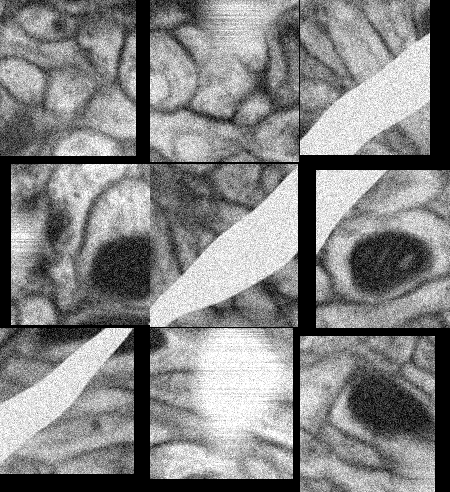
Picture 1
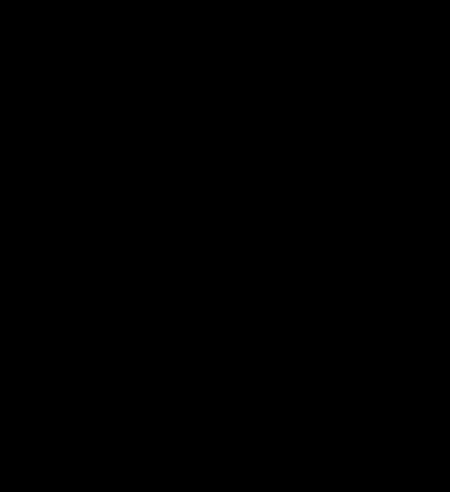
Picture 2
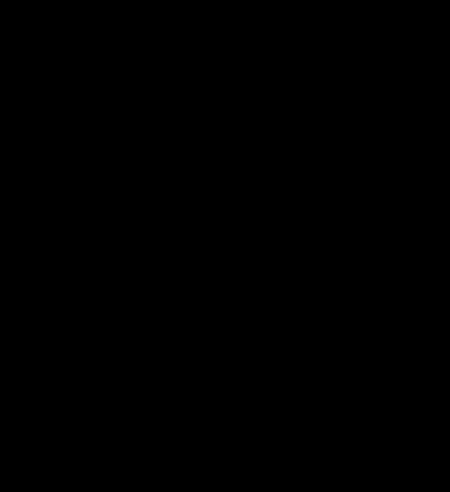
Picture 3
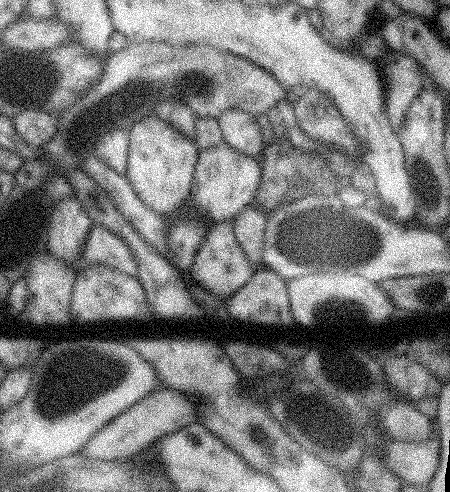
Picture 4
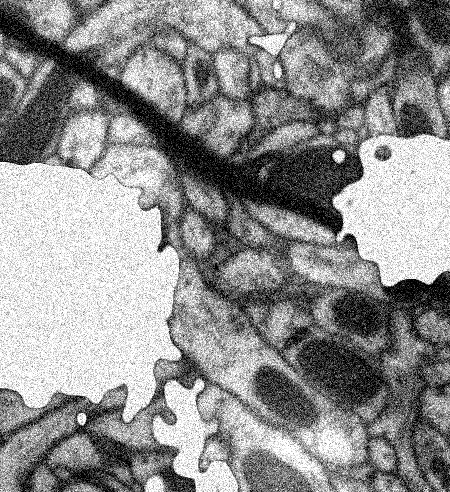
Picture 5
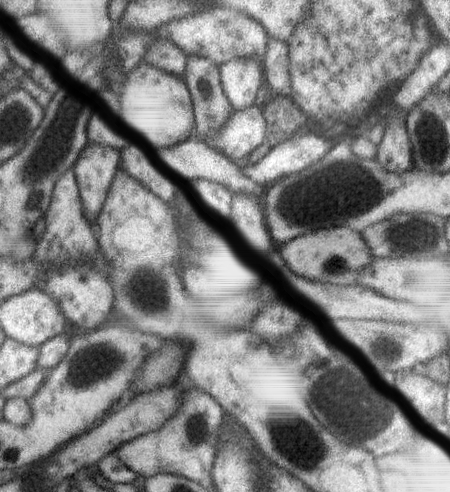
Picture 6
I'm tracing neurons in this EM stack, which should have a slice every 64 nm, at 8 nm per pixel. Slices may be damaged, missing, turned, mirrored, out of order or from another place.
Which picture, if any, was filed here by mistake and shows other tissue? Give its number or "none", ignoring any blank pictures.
none

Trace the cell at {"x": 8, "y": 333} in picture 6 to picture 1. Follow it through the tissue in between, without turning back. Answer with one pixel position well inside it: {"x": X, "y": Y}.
{"x": 38, "y": 318}

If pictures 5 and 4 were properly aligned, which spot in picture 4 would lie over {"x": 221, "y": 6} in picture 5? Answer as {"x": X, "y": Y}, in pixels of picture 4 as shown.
{"x": 224, "y": 61}

